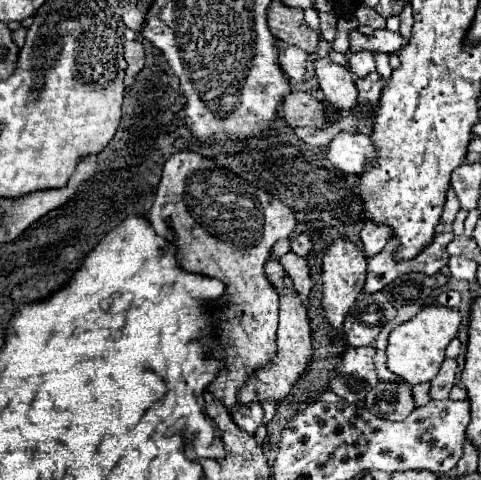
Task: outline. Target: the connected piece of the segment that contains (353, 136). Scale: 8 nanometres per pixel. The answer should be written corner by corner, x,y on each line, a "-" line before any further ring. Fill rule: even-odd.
340,132
328,146
328,160
344,174
362,174
370,156
374,146
362,132

